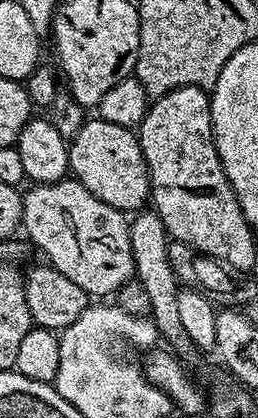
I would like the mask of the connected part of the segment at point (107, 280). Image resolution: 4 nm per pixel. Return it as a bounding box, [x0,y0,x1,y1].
[21,176,134,295]

